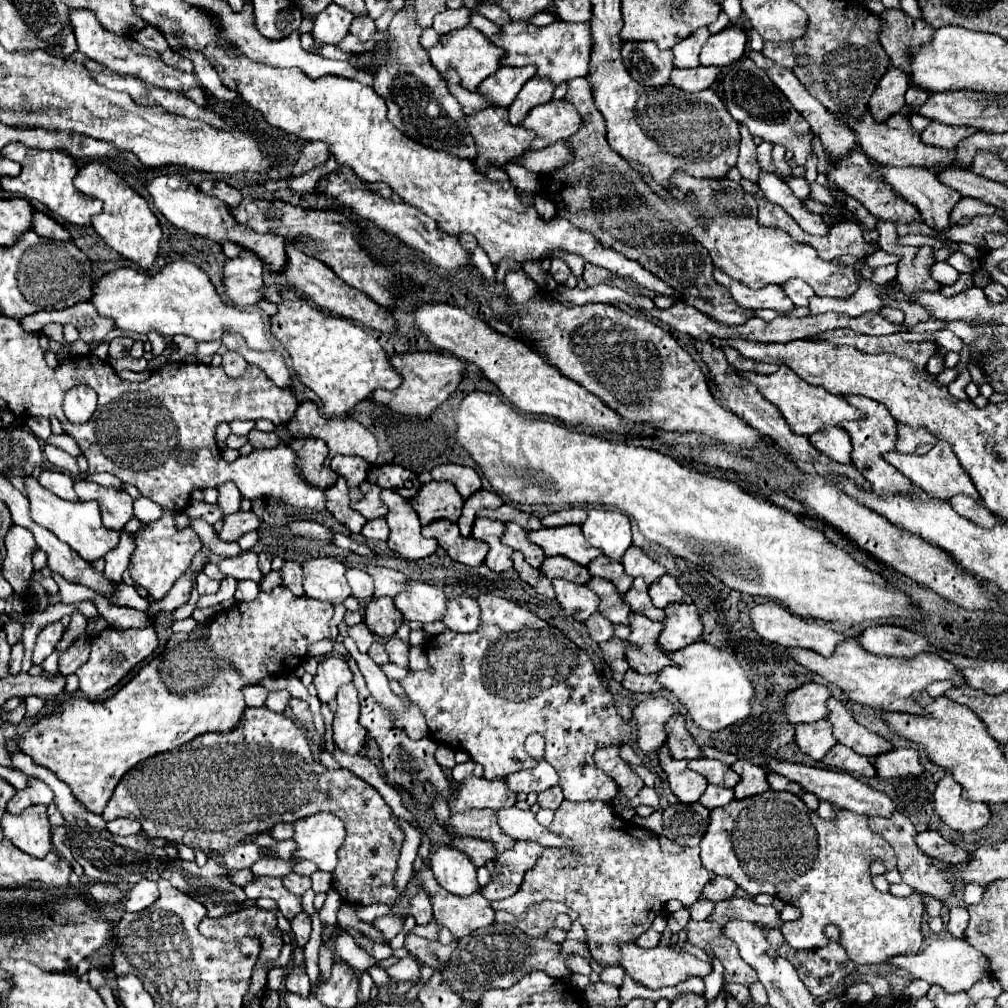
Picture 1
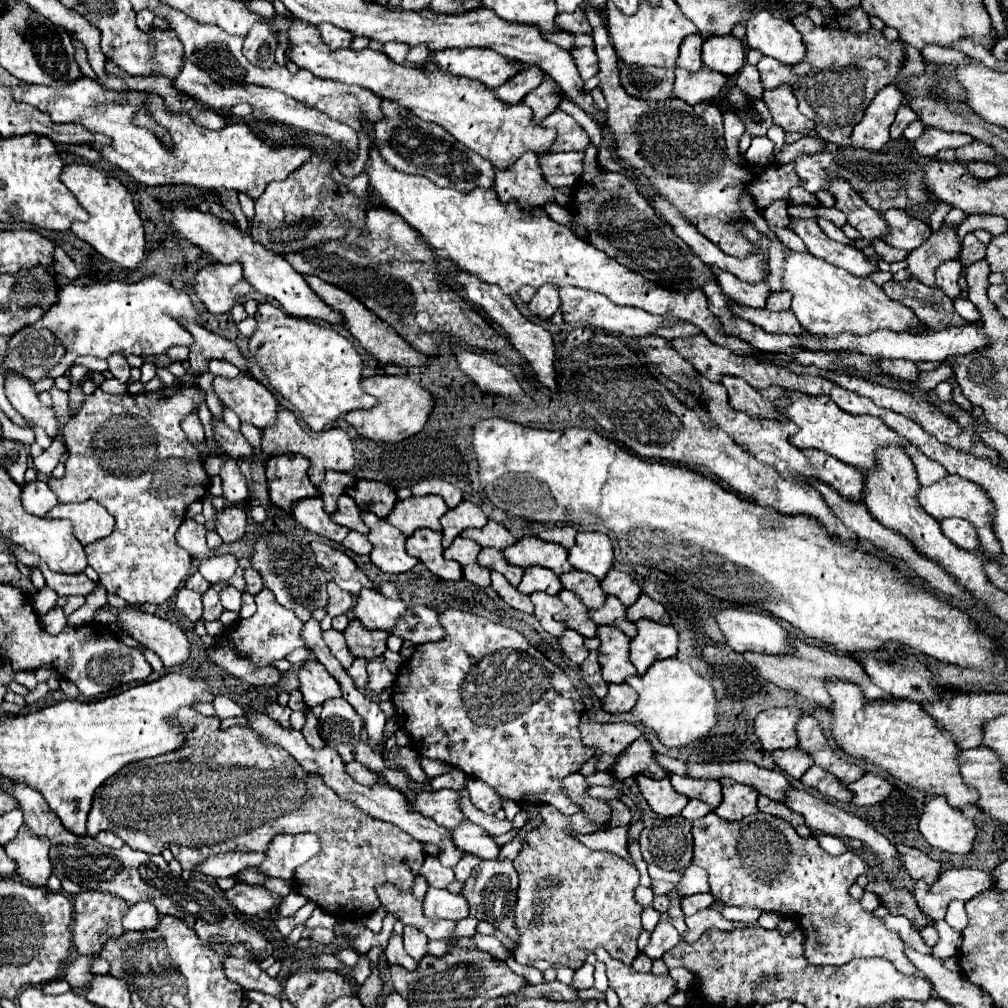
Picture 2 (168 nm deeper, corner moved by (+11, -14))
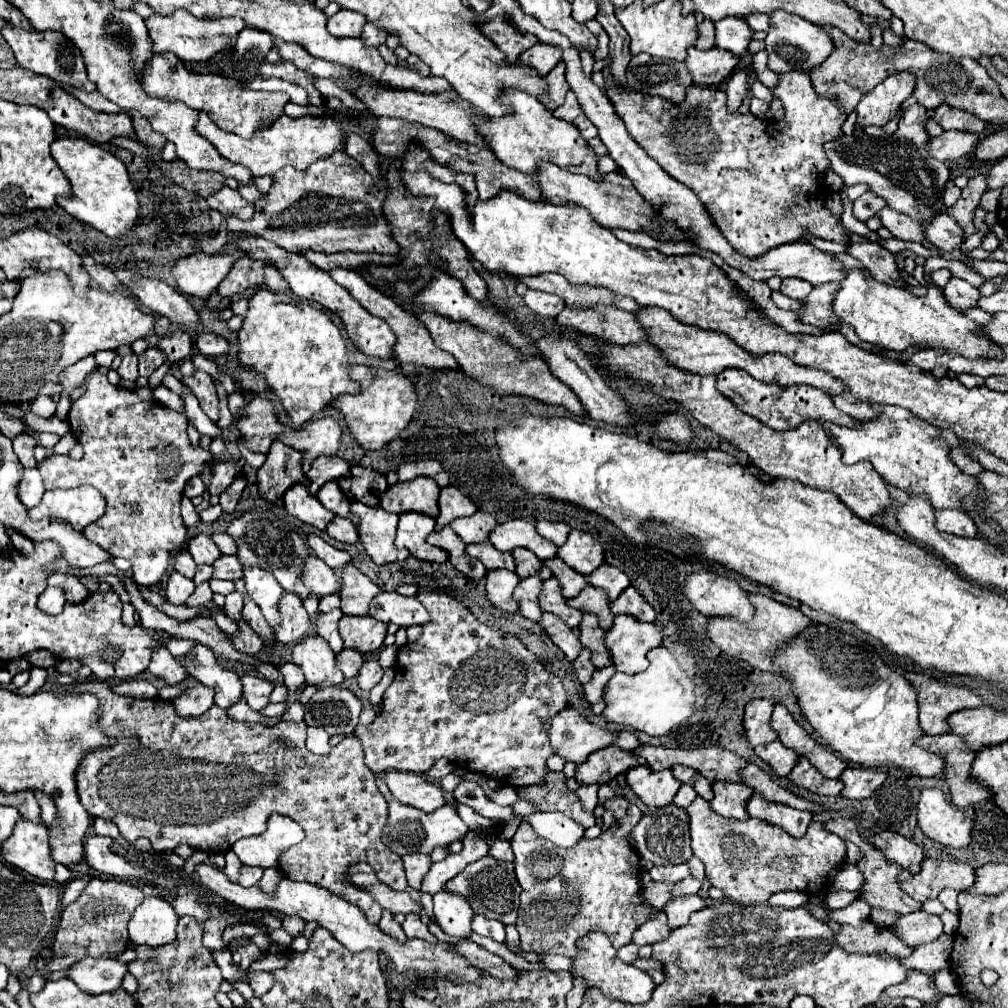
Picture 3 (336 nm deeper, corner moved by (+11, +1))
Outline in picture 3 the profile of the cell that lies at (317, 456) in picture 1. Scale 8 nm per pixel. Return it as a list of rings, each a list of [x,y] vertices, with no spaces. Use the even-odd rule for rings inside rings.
[[[275,441],[267,453],[265,463],[257,471],[259,495],[275,505],[283,505],[283,493],[297,485],[305,485],[305,473],[301,471],[301,453],[293,447]]]

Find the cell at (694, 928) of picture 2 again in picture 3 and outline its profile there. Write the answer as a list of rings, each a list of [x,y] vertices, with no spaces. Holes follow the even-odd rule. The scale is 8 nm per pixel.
[[[685,895],[685,897],[677,897],[671,899],[665,907],[663,913],[667,913],[667,925],[671,929],[677,929],[679,925],[685,925],[685,921],[689,921],[689,915],[701,907],[705,907],[707,901],[701,899],[699,895]]]

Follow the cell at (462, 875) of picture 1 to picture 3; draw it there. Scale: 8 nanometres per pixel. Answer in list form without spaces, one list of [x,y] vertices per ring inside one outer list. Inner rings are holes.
[[[437,893],[433,895],[435,903],[435,919],[441,923],[441,931],[453,937],[469,937],[471,935],[471,919],[473,909],[463,897],[451,893]]]

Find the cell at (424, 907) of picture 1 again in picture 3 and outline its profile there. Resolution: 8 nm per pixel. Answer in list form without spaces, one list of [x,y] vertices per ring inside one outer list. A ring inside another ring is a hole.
[[[409,913],[409,915],[405,917],[405,921],[403,921],[403,931],[405,931],[405,935],[407,935],[409,939],[423,939],[423,941],[427,941],[427,943],[431,943],[431,945],[437,943],[437,937],[429,933],[427,925],[421,921],[421,917],[419,917],[417,913]]]

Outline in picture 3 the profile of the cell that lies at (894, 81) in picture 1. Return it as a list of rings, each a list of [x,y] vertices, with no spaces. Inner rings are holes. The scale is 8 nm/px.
[[[909,73],[889,75],[873,93],[863,97],[857,105],[857,125],[865,129],[867,125],[883,127],[899,115],[903,103],[911,97],[915,87],[915,77]]]

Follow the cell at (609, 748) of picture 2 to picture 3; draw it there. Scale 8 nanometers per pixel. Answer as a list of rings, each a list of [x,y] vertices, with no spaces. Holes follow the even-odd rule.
[[[569,707],[549,721],[547,735],[553,753],[573,763],[585,761],[589,753],[611,745],[611,741],[615,739],[611,731],[589,723],[585,717]]]

